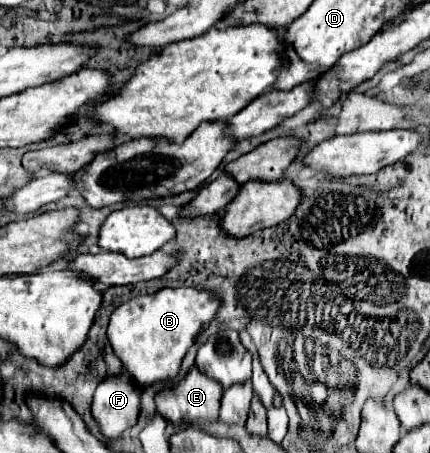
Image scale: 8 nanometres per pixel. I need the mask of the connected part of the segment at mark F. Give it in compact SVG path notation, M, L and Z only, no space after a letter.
M127 373L105 377L95 391L91 411L105 437L121 437L139 419L141 389Z

